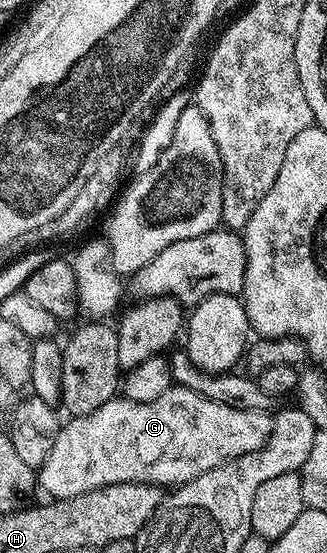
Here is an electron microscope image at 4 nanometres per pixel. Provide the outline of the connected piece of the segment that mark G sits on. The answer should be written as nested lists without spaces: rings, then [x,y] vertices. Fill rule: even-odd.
[[[176,383],[159,399],[133,402],[118,395],[91,415],[68,420],[62,424],[55,447],[36,470],[40,492],[42,489],[46,498],[59,501],[115,483],[185,485],[236,457],[259,451],[269,442],[275,424],[266,410],[227,407]]]

